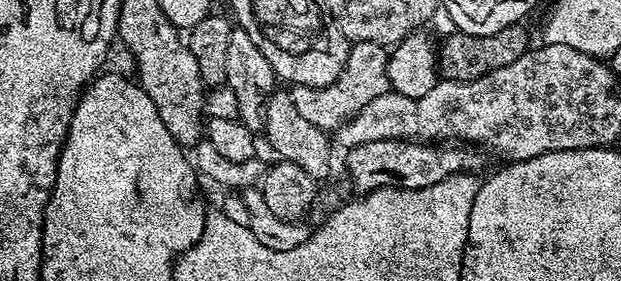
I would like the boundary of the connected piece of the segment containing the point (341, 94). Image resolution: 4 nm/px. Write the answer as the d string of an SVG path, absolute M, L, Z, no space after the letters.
M373 41L355 42L348 50L346 67L334 83L326 87L306 87L293 85L290 92L294 108L309 123L325 131L337 131L347 121L358 115L360 111L376 96L389 92L387 63L389 50Z

